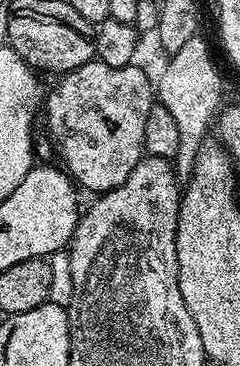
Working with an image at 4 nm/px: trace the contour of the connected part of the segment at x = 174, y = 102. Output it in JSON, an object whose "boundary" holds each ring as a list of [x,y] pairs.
{"boundary":[[[199,35],[188,39],[180,51],[169,54],[162,74],[156,77],[156,101],[163,105],[172,115],[176,127],[180,130],[180,147],[178,156],[172,164],[179,182],[184,183],[192,175],[194,160],[205,140],[206,127],[215,120],[222,101],[222,77],[214,66],[214,57],[210,54],[210,45]]]}

